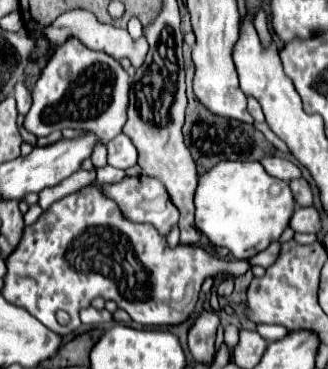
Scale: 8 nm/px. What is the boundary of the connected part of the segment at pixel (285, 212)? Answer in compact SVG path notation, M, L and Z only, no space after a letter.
M219 161L207 173L199 175L195 191L195 227L215 245L227 247L237 259L251 259L259 251L267 249L269 243L277 241L283 229L289 225L295 201L289 183L269 177L261 163L257 161Z

